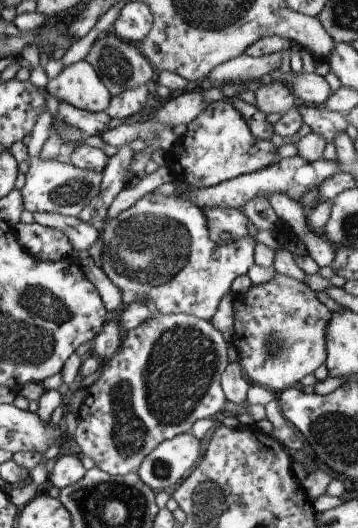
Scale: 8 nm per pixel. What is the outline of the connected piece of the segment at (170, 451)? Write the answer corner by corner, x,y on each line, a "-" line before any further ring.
182,433
161,442
140,464
137,470
140,480
155,493
172,489
201,457
200,441
191,433

